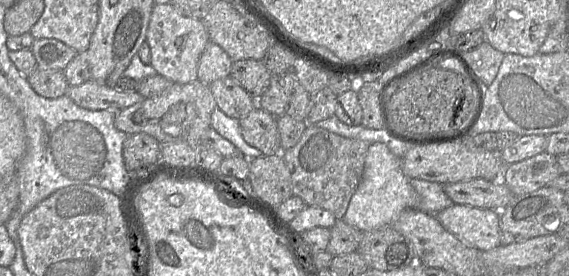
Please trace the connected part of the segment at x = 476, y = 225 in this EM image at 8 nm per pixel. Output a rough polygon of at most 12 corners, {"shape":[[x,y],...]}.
{"shape":[[454,203],[435,216],[470,247],[501,245],[499,211]]}

